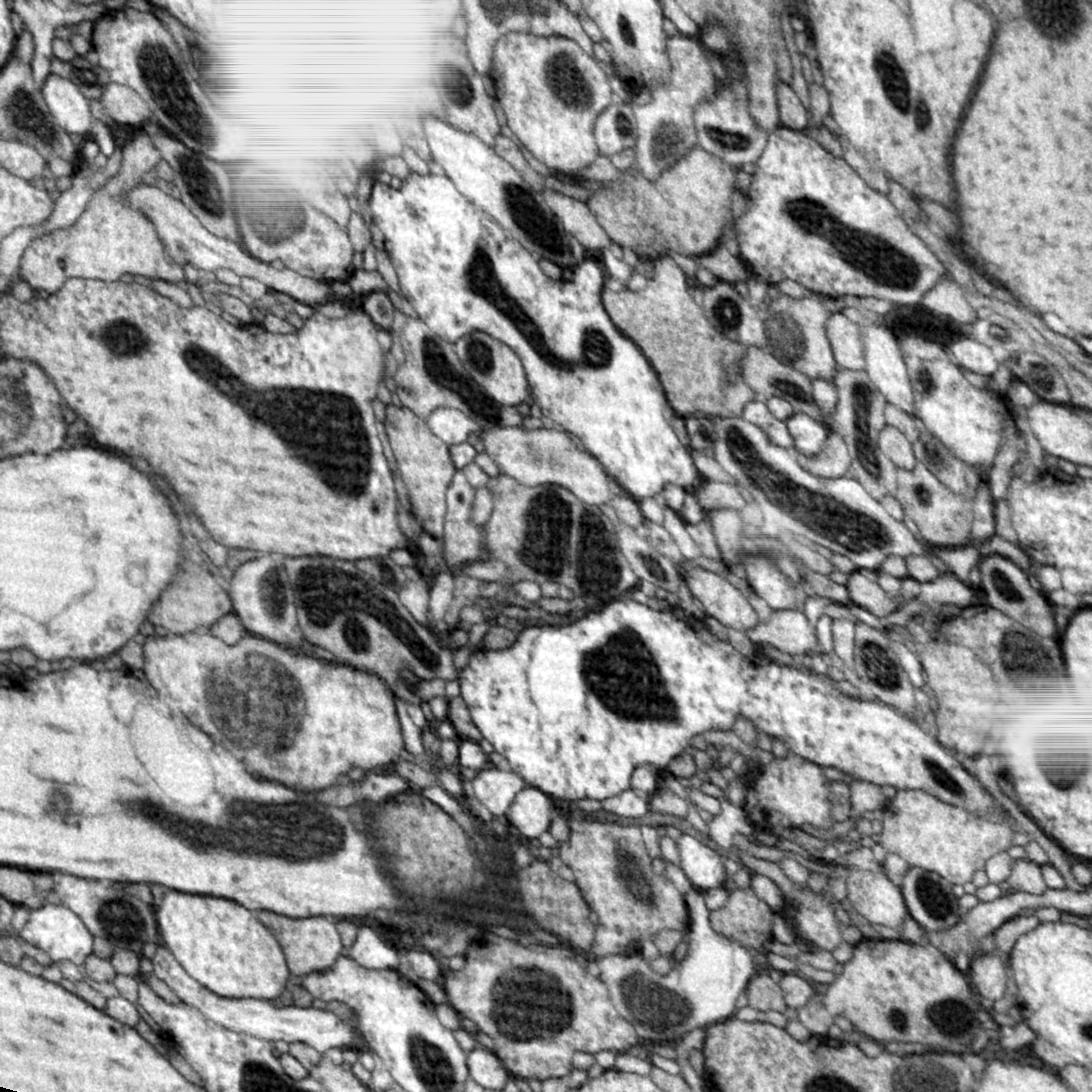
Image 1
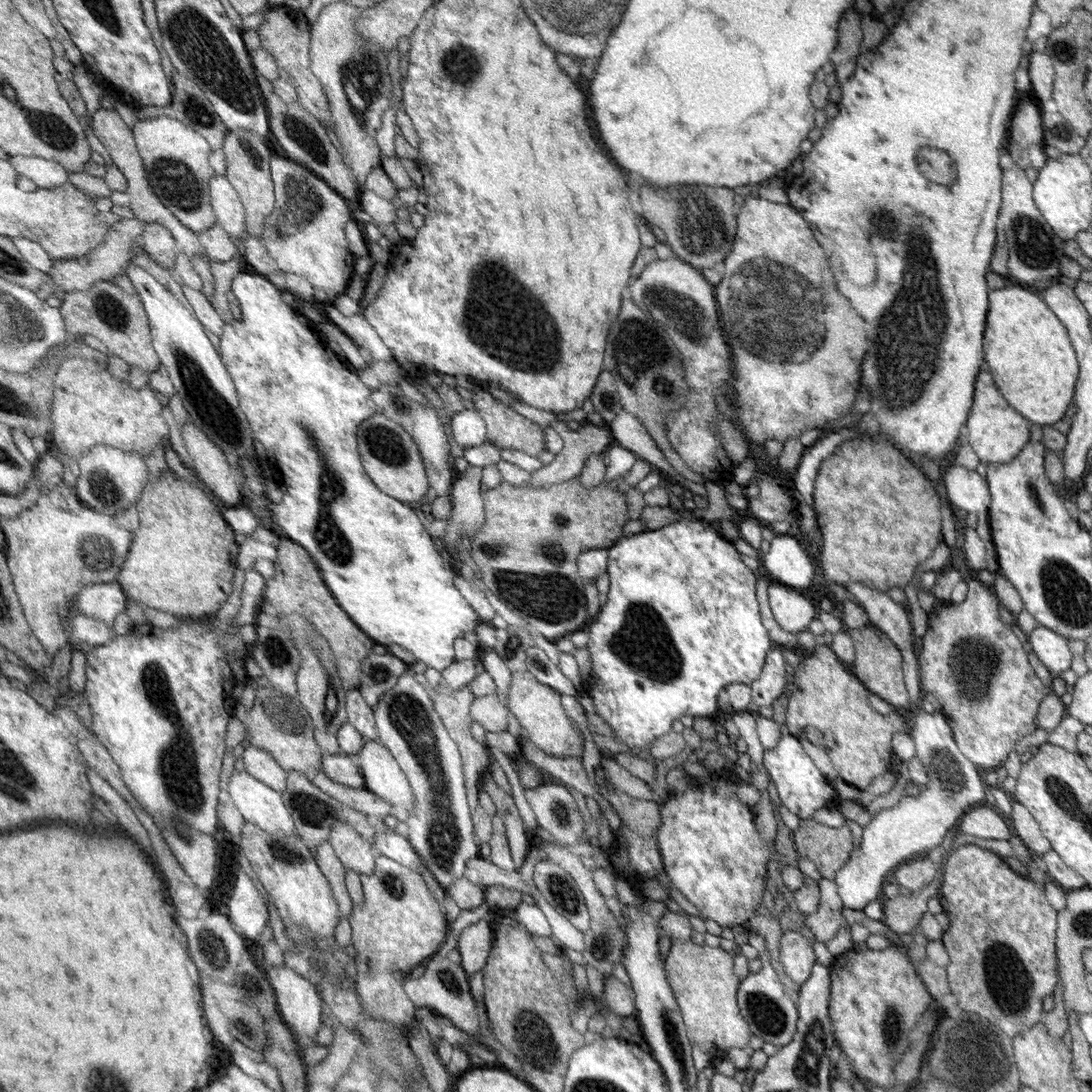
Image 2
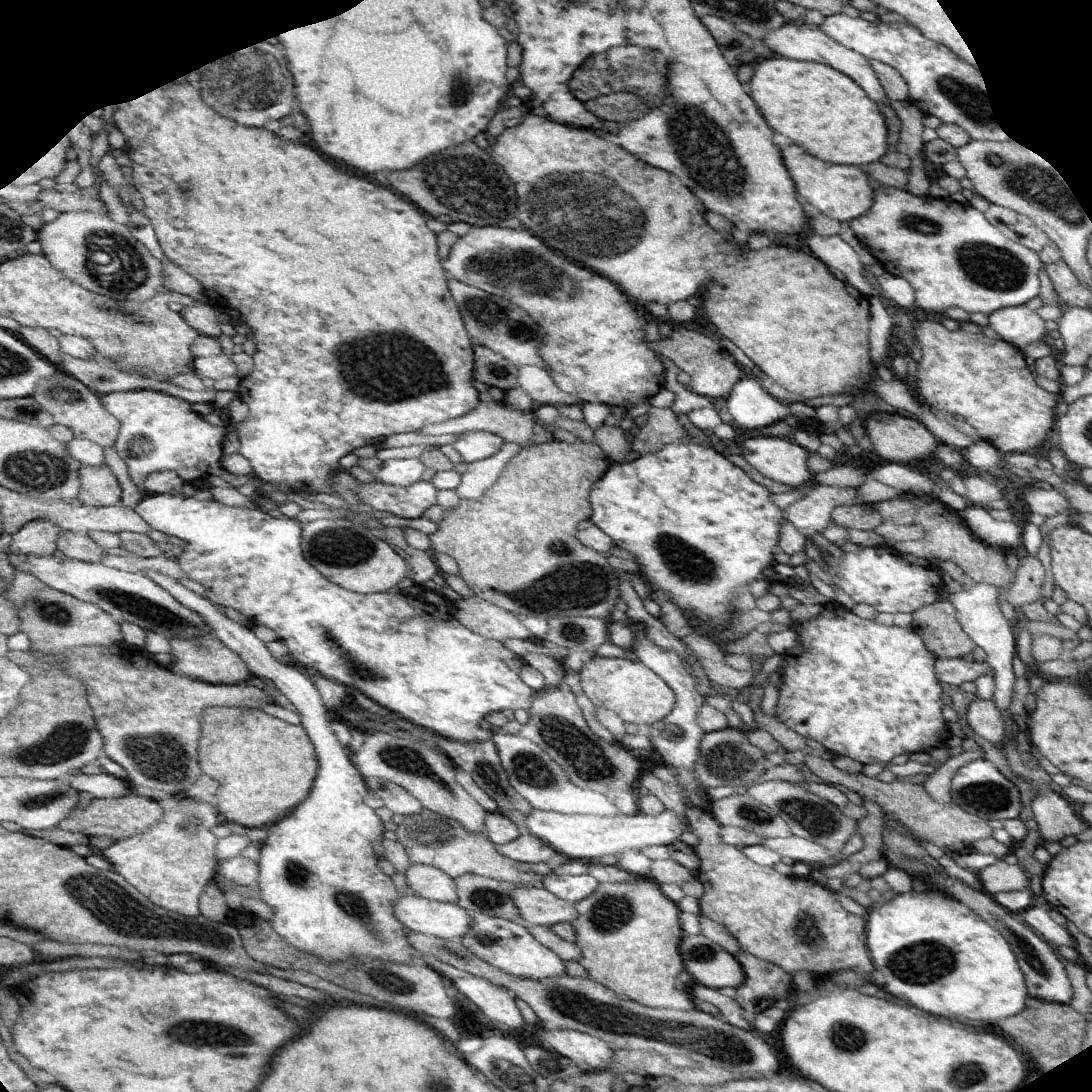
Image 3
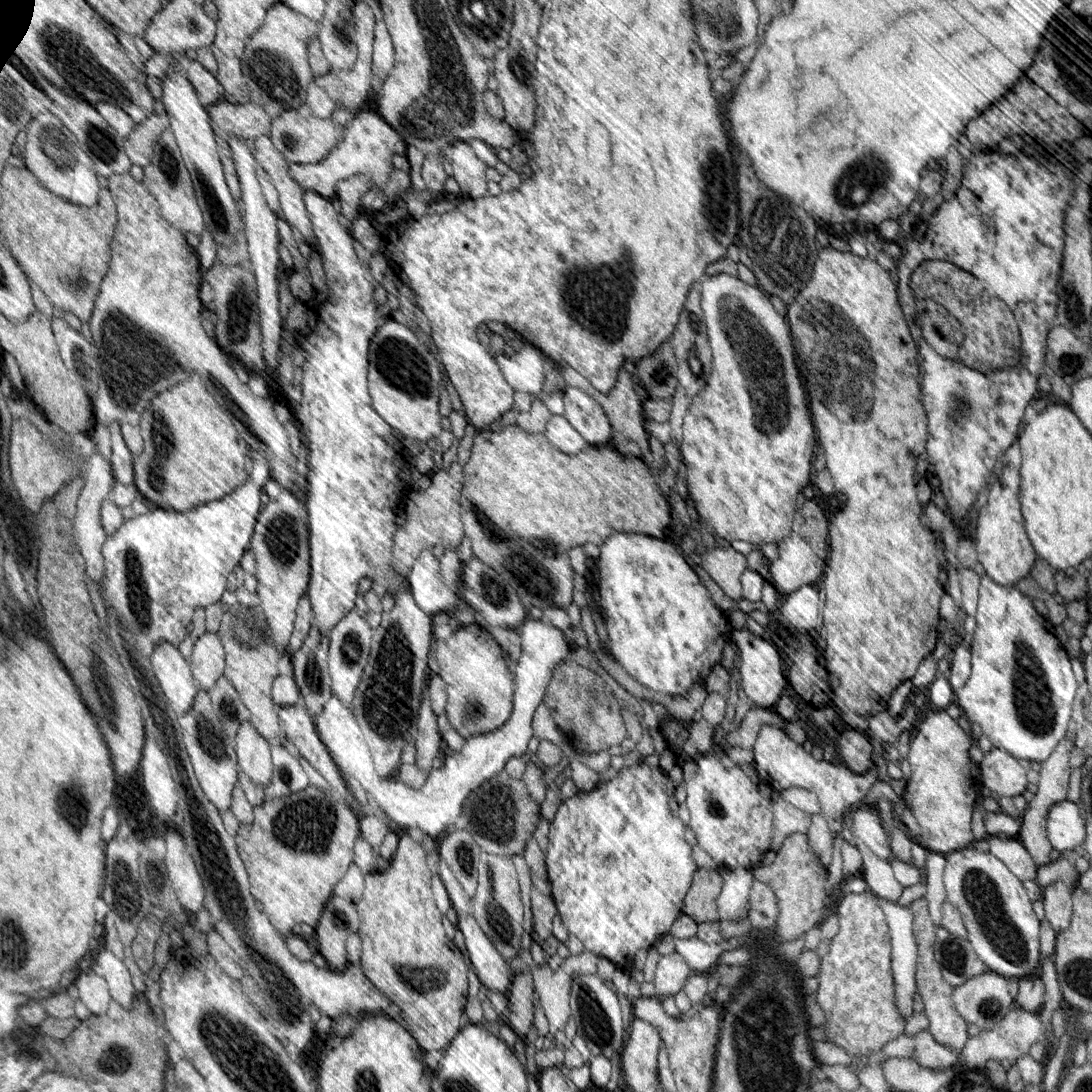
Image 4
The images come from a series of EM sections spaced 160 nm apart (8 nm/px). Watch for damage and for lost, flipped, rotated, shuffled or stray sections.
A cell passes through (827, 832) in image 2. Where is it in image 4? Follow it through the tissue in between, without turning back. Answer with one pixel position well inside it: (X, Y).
(699, 903)

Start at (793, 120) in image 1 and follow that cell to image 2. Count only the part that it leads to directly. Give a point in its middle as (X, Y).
(51, 554)

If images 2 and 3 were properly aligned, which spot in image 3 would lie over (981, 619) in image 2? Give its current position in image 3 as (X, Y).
(943, 336)

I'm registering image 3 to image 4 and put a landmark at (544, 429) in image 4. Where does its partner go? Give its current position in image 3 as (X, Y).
(464, 482)

